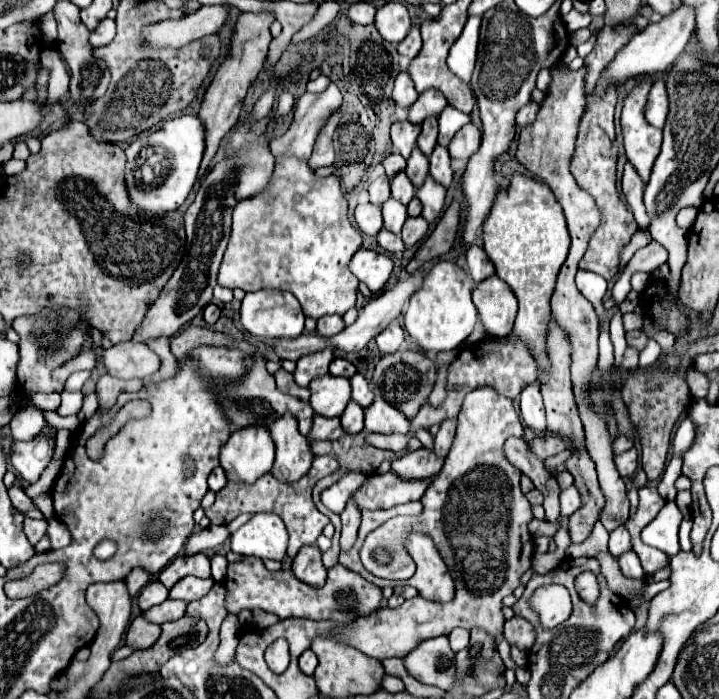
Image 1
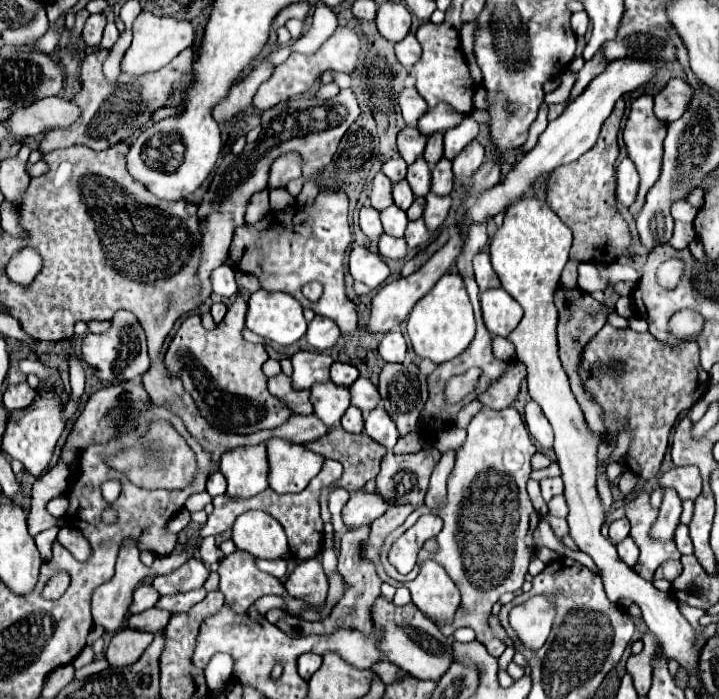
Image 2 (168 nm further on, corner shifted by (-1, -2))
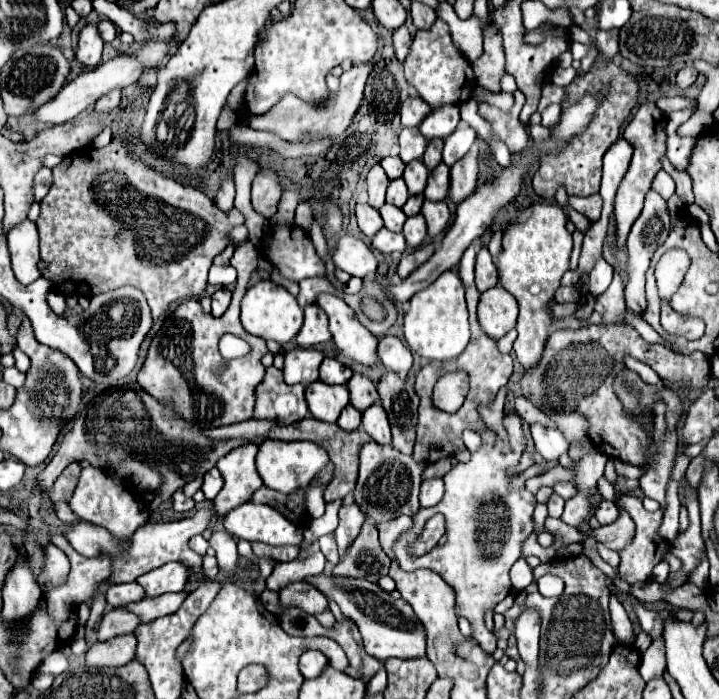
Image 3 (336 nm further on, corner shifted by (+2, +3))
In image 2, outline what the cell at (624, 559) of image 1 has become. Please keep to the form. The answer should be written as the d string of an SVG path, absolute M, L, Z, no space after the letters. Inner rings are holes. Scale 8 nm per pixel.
M626 537L626 539L624 539L622 543L618 543L616 547L618 547L620 559L622 559L628 567L634 567L634 565L638 563L638 547L636 547L636 543L634 543L630 537Z

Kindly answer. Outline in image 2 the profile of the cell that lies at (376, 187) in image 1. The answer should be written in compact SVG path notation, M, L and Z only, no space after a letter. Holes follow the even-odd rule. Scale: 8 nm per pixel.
M376 173L376 177L374 177L370 201L372 201L372 207L378 211L382 211L394 203L392 201L392 181L384 173Z

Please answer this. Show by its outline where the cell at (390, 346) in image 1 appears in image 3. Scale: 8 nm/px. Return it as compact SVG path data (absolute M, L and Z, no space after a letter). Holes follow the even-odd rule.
M383 336L379 340L379 358L387 370L397 372L399 376L405 376L413 362L409 348L397 336Z

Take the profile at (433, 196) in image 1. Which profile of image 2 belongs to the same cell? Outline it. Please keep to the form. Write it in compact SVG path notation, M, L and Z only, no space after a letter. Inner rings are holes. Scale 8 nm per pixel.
M436 193L426 195L426 209L424 209L424 221L430 233L434 233L446 219L450 209L450 197L440 197Z

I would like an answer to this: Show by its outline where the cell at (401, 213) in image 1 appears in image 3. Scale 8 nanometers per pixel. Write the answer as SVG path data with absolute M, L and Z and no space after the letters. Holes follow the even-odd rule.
M383 204L383 206L379 208L379 212L381 212L381 216L383 216L383 222L385 222L385 228L387 228L387 230L391 230L391 232L401 232L401 228L403 228L403 224L405 224L405 220L407 220L407 216L405 216L405 212L403 212L401 208L391 206L391 204Z

